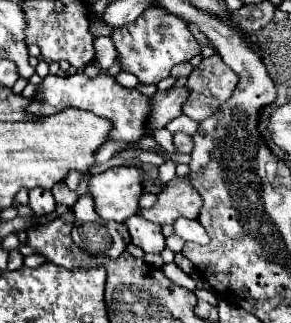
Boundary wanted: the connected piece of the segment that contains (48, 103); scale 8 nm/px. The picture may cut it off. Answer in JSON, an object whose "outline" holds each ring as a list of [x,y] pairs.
{"outline":[[[75,73],[71,77],[47,75],[43,79],[43,83],[39,85],[39,89],[35,91],[31,103],[27,107],[23,107],[23,111],[29,115],[51,115],[51,113],[57,113],[67,107],[91,111],[97,117],[113,121],[113,129],[109,133],[111,141],[133,143],[133,141],[139,141],[141,137],[149,135],[145,131],[145,117],[149,115],[149,97],[141,95],[137,89],[133,89],[133,91],[123,89],[121,85],[115,83],[113,77],[107,77],[107,75],[99,75],[95,79],[89,79],[85,73]]]}

